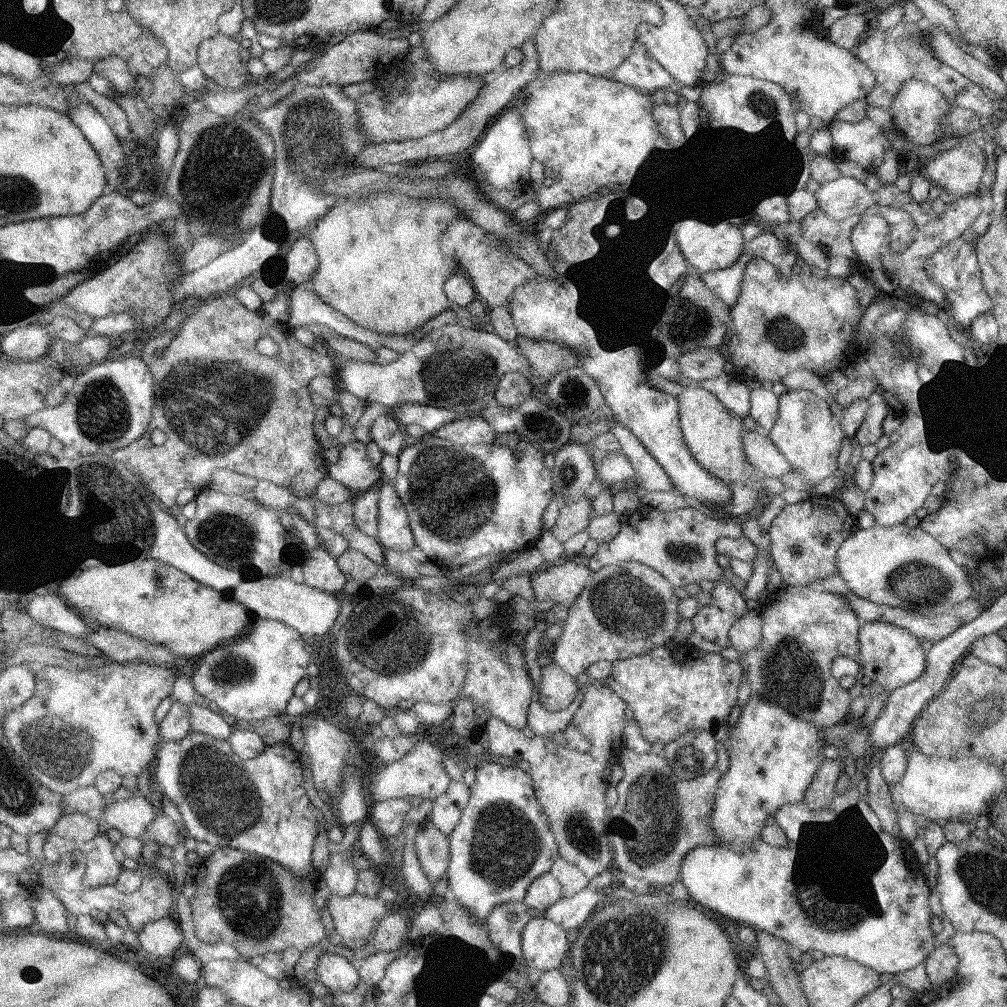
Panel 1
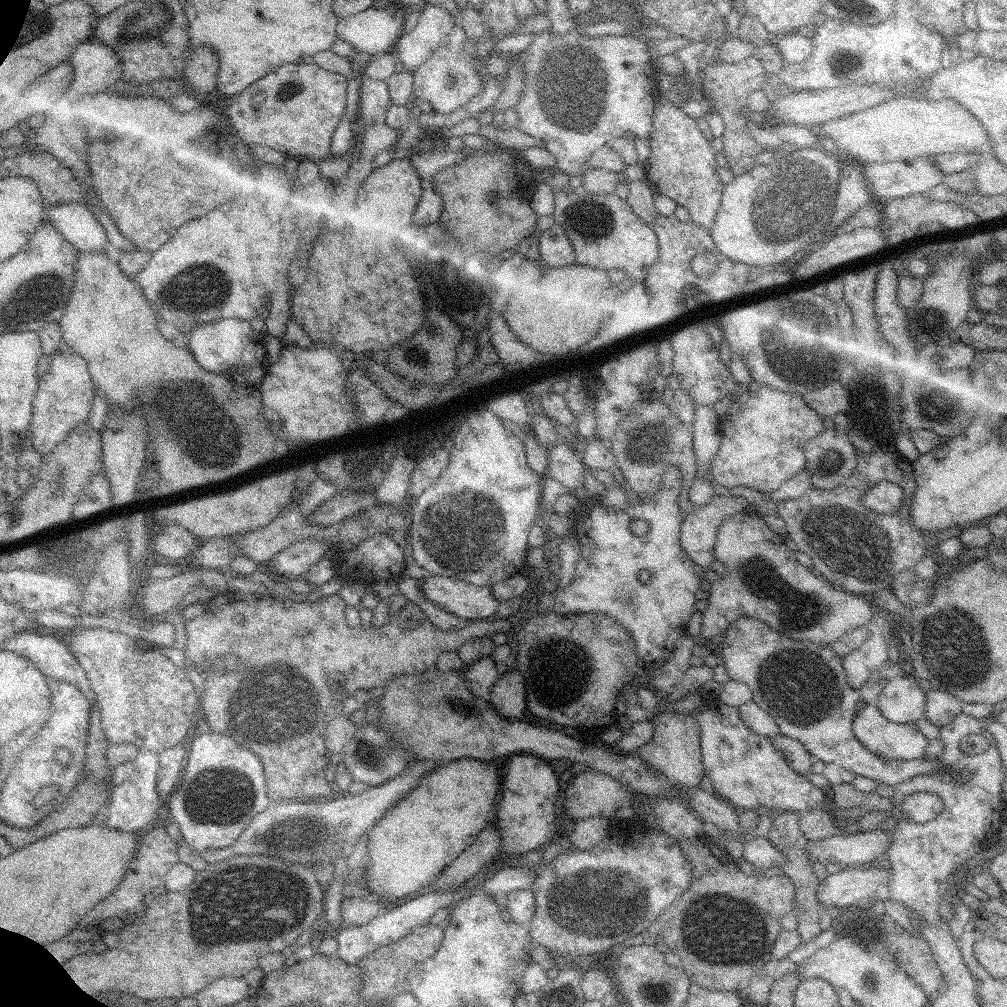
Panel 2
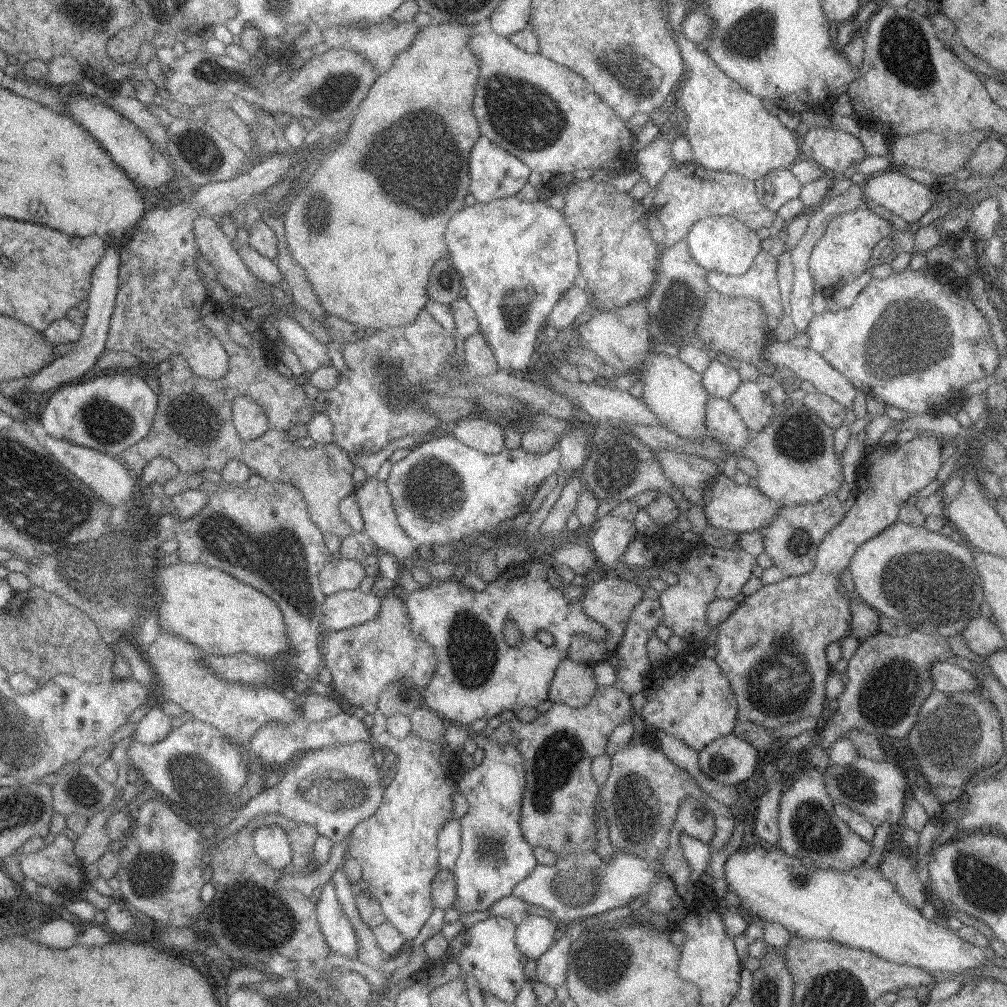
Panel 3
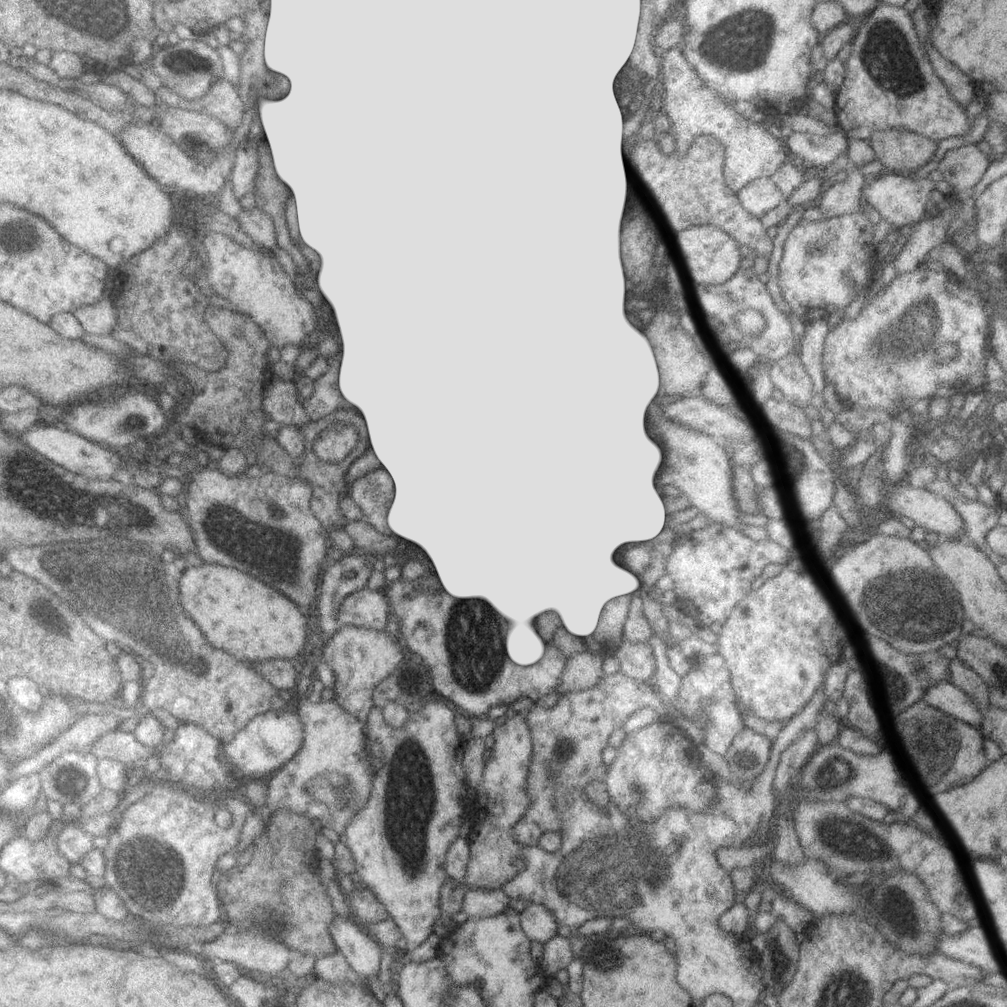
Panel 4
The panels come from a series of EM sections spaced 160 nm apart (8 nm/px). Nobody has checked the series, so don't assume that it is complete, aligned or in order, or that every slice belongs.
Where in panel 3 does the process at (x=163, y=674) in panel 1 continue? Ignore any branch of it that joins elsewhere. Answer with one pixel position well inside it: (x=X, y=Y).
(x=26, y=736)

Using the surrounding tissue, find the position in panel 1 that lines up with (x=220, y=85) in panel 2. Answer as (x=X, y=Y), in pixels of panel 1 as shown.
(x=716, y=46)

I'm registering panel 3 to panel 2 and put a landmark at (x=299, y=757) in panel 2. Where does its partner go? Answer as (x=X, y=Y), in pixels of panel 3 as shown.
(x=173, y=461)

